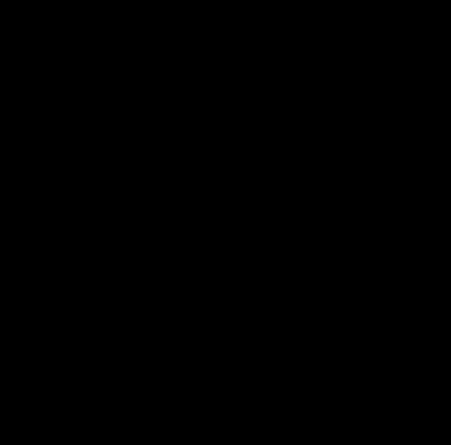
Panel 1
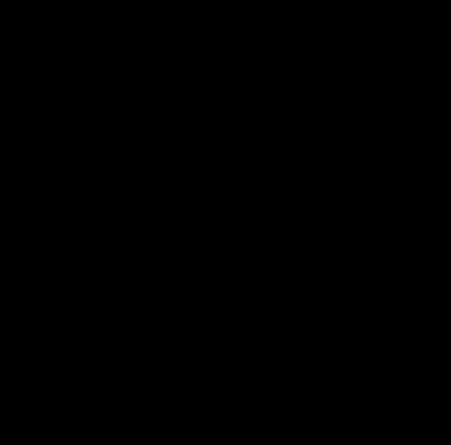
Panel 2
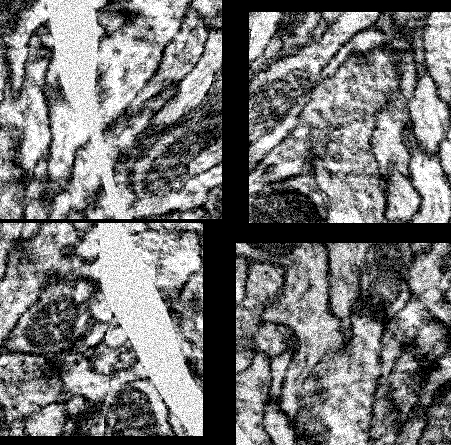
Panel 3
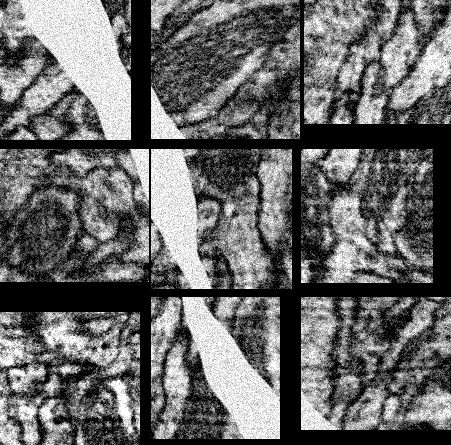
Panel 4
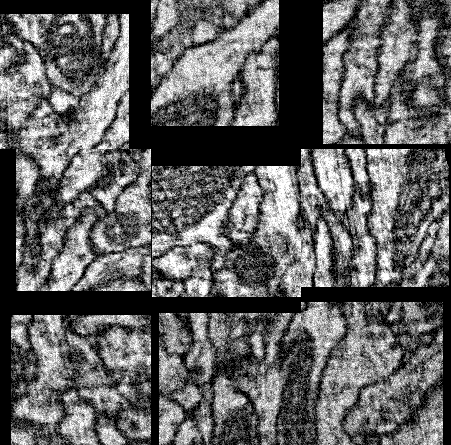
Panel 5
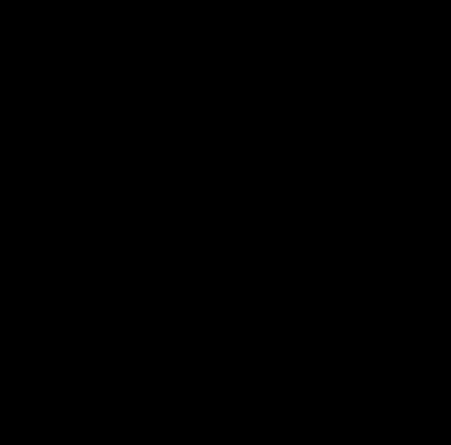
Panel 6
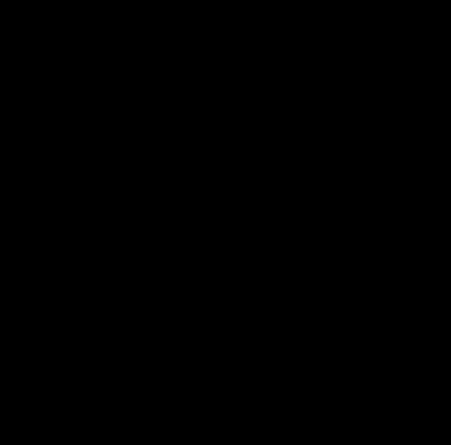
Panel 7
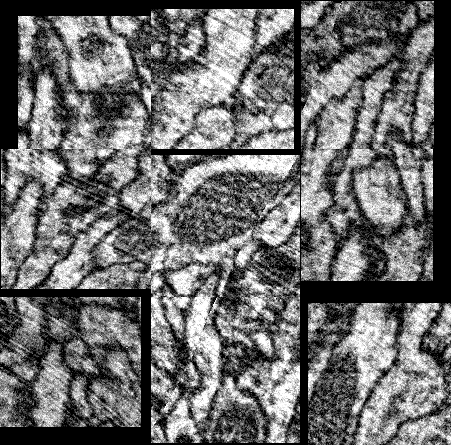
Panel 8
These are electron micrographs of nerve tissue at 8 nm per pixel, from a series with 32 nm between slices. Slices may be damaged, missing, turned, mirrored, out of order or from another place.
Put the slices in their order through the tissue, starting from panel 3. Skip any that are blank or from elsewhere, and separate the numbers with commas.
3, 4, 5, 8

